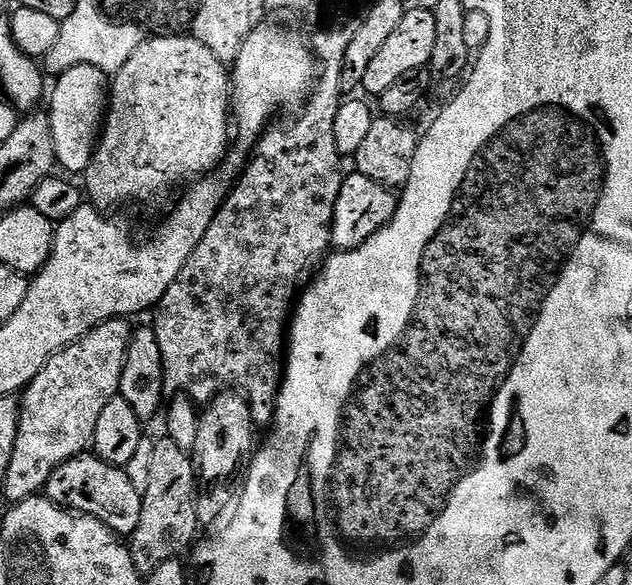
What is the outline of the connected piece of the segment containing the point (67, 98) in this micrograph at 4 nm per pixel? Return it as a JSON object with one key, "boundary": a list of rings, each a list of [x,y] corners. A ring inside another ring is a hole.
{"boundary":[[[79,65],[56,75],[54,82],[57,83],[54,86],[52,83],[47,113],[53,133],[57,166],[60,169],[65,169],[66,171],[62,171],[66,175],[81,176],[91,164],[93,152],[97,149],[101,137],[110,92],[110,87],[107,85],[107,75],[104,70],[94,66]]]}

